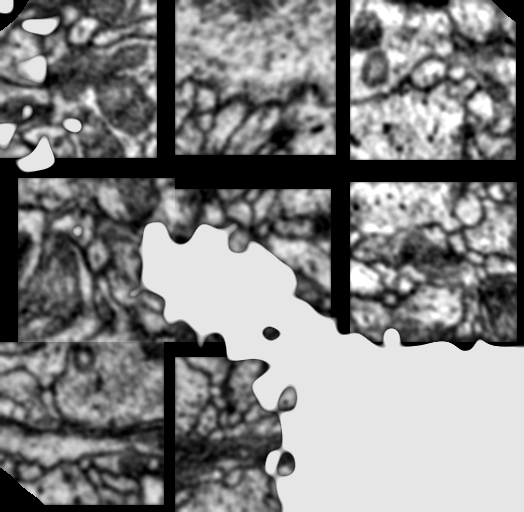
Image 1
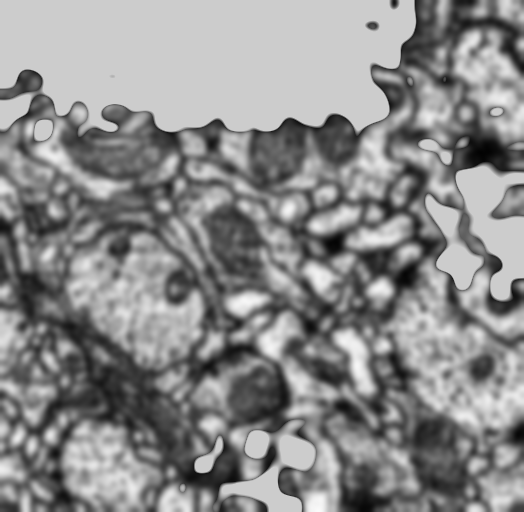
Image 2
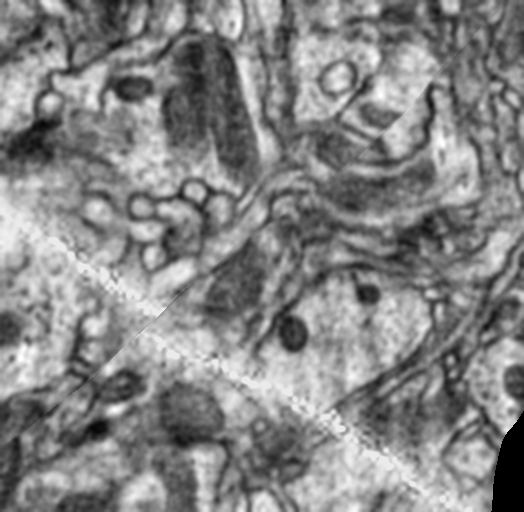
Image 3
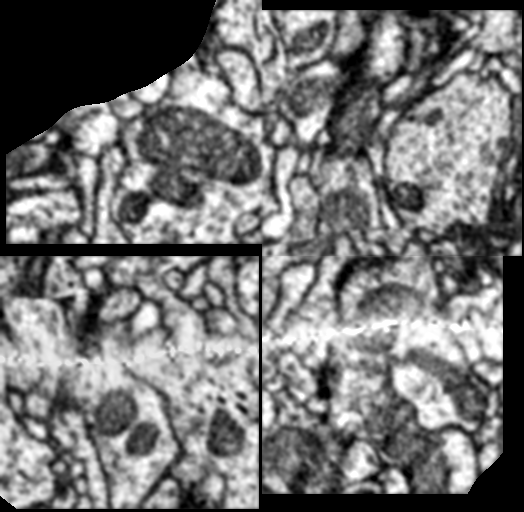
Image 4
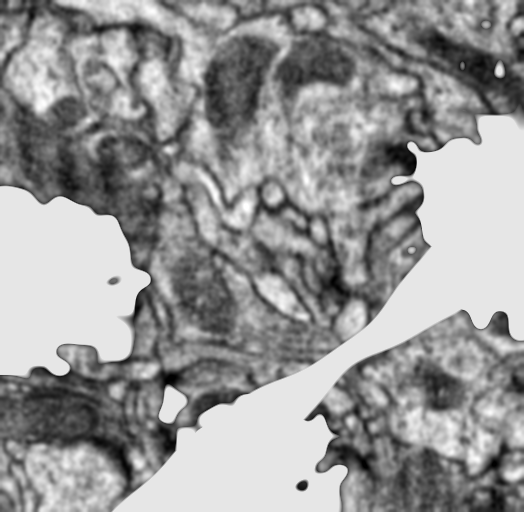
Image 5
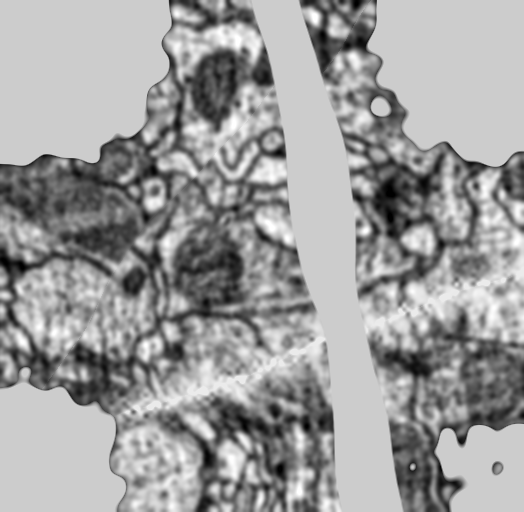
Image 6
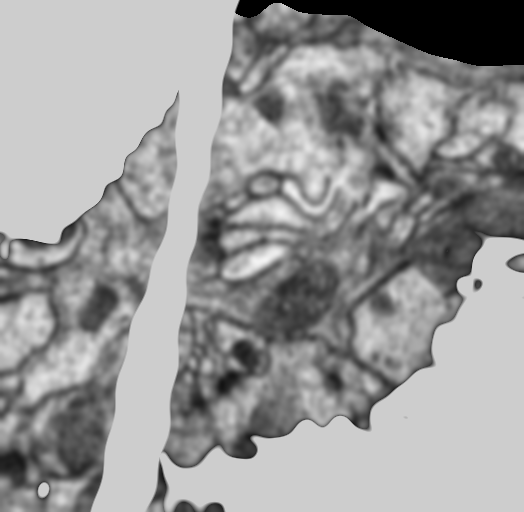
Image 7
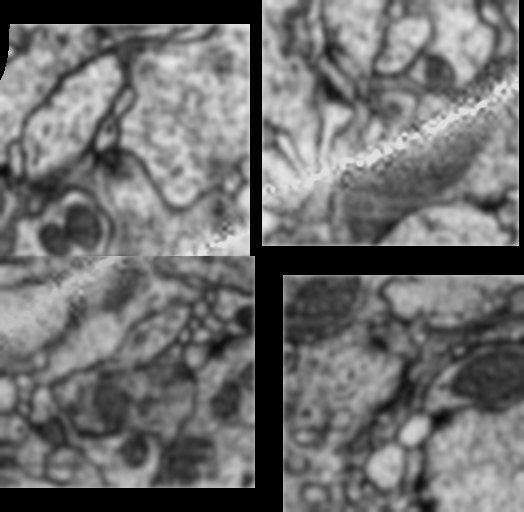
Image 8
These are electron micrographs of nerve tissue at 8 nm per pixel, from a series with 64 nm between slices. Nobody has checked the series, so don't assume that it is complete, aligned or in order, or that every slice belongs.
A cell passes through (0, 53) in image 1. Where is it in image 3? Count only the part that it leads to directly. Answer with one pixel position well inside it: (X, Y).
(228, 18)

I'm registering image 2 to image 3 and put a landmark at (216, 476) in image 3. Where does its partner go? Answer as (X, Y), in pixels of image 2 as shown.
(239, 461)

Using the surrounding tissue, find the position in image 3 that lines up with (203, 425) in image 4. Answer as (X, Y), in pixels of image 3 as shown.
(13, 300)

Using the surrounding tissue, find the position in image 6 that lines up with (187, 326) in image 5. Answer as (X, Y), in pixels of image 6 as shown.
(180, 293)

